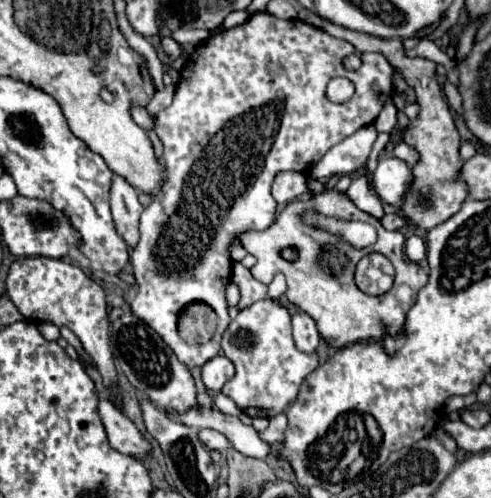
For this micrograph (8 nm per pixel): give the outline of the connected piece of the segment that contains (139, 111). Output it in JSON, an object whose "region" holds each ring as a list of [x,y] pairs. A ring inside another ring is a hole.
{"region":[[[131,105],[131,117],[133,117],[133,121],[135,121],[141,129],[153,131],[153,127],[155,127],[155,115],[151,115],[151,113],[147,111],[147,107]]]}

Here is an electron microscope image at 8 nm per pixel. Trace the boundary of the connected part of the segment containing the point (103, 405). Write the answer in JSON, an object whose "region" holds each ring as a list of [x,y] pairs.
{"region":[[[99,399],[99,417],[103,421],[109,445],[125,455],[133,455],[139,459],[149,457],[149,443],[143,439],[143,435],[137,431],[131,419],[127,419],[119,409],[113,407],[111,401]]]}

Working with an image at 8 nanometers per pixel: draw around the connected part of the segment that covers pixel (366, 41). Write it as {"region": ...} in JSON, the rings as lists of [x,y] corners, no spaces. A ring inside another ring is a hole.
{"region":[[[301,9],[299,19],[313,25],[313,27],[319,27],[319,29],[327,31],[333,37],[339,37],[339,39],[345,39],[345,41],[353,43],[359,51],[377,51],[377,53],[385,55],[387,61],[405,75],[407,85],[413,85],[413,89],[417,93],[419,115],[409,121],[409,127],[403,133],[403,141],[419,153],[419,159],[417,159],[415,165],[411,165],[411,173],[417,179],[405,193],[401,213],[411,223],[415,223],[421,229],[427,229],[427,231],[431,227],[447,221],[451,215],[455,215],[459,211],[459,207],[463,205],[463,201],[469,197],[469,187],[467,187],[467,183],[463,183],[463,179],[459,179],[459,173],[463,169],[463,159],[459,157],[461,139],[459,139],[459,133],[455,129],[449,107],[443,99],[443,91],[437,83],[435,63],[429,61],[429,59],[419,59],[419,57],[409,59],[409,57],[405,57],[401,39],[387,39],[385,41],[385,39],[373,37],[373,35],[367,35],[367,33],[357,33],[357,31],[339,27],[339,25],[327,21],[327,19],[321,19],[319,15],[315,15],[309,9]]]}

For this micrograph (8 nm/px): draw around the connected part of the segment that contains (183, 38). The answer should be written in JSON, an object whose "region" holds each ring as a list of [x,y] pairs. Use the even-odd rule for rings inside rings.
{"region":[[[179,27],[179,31],[171,33],[177,43],[201,43],[211,36],[207,30],[193,29],[191,27]]]}

